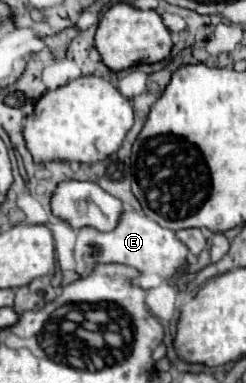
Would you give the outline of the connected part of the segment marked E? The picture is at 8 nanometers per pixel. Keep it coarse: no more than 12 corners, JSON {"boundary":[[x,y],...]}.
{"boundary":[[132,209],[114,231],[78,231],[76,273],[122,263],[152,289],[186,263],[174,231]]}

